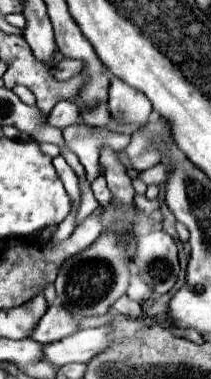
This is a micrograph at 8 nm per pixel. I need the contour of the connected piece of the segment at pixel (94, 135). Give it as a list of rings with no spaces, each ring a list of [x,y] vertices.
[[[79,121],[79,125],[63,131],[63,139],[65,145],[81,159],[87,173],[87,181],[93,183],[93,180],[100,175],[99,149],[103,145],[109,145],[115,152],[124,151],[130,143],[131,136],[112,132],[106,128],[89,127],[83,121]]]

